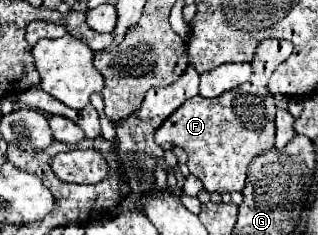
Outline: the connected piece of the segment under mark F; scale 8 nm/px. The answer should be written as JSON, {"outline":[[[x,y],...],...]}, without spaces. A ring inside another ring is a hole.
{"outline":[[[262,40],[252,60],[252,76],[246,84],[240,84],[238,88],[232,88],[218,98],[190,98],[156,130],[154,138],[158,144],[170,142],[188,154],[190,172],[202,180],[210,194],[240,192],[244,188],[250,162],[264,150],[274,148],[276,106],[274,96],[268,92],[266,84],[276,66],[288,60],[290,54],[292,44],[288,40]]]}

